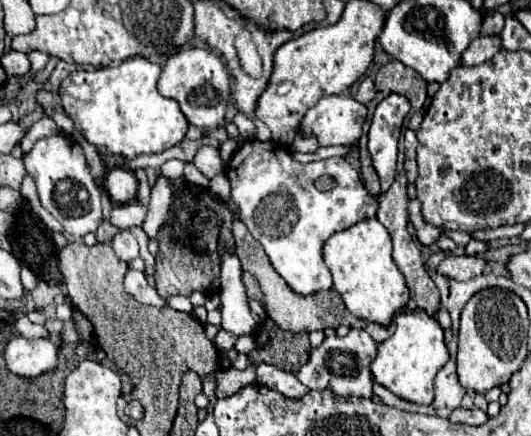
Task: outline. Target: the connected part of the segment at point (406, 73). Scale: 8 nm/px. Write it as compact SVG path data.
M398 60L382 66L380 72L376 74L374 84L376 84L376 98L368 104L368 108L374 108L392 92L404 94L412 104L412 112L420 110L426 100L426 80L422 80L418 72L414 72L412 68L406 68Z

